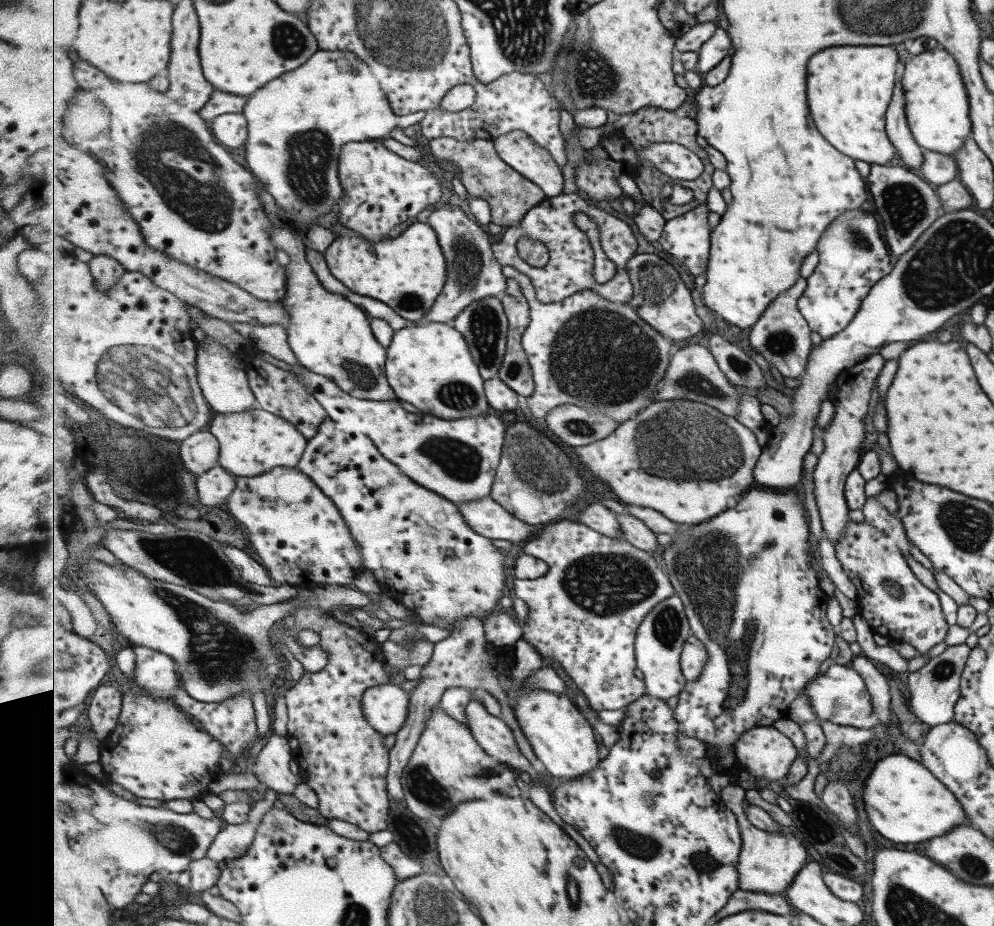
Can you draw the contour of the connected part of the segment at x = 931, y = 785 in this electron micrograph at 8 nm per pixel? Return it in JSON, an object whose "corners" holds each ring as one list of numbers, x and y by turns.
{"corners":[[891,754,875,763,875,767,863,784,861,798,863,798,863,805,871,826,883,838,887,838,891,842,899,842,899,844,917,844,917,842,923,842,929,838,943,836,945,832,949,832,956,826,969,824,963,807,944,784,939,784,921,763,903,754]]}

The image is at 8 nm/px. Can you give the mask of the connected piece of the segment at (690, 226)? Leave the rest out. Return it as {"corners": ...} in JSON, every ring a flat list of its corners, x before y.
{"corners":[[706,202,686,215,667,221,658,243,662,249,682,261,696,276,709,270,711,234]]}

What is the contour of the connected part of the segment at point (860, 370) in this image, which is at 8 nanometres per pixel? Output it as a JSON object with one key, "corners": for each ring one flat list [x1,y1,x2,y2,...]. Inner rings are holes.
{"corners":[[879,354,868,356,865,360,842,370,828,387,827,395,833,404,833,418,823,429,823,451,817,457,813,470,812,482,814,484,813,494,815,496,820,523,822,526,822,537,828,538,833,546,845,538,847,532,847,511,844,486,846,476,855,469,859,454,857,448,863,440,863,418,869,410,871,390,875,386,875,379,881,370,885,360]]}

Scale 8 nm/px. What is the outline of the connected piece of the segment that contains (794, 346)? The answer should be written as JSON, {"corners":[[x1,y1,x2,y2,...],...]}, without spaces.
{"corners":[[801,278,789,291,783,291,782,295,779,295,770,304,767,311,763,312,762,319,754,324,748,336,752,348,777,368,782,376,796,379,805,374,810,350,813,346,811,344,811,327,798,308,798,300,803,296,807,283,807,279]]}

